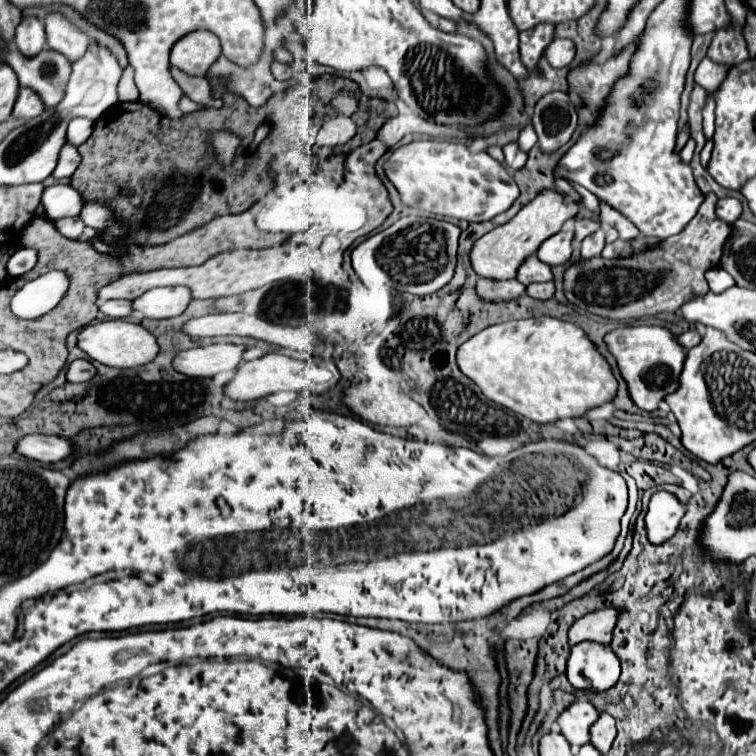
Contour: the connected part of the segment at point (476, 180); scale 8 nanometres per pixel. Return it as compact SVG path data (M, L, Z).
M418 140L400 146L384 164L386 176L400 192L406 206L414 206L444 218L484 222L508 210L518 198L520 188L506 166L488 152L472 154L462 142Z

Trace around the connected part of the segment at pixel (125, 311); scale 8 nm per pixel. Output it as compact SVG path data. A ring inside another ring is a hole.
M108 300L100 306L100 310L110 318L126 318L132 314L132 302L130 300Z

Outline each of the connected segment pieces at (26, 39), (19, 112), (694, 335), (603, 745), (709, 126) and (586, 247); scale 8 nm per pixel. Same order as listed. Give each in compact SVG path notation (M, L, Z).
M26 16L26 18L22 18L22 22L20 22L18 28L16 28L14 44L16 44L16 48L18 48L24 56L34 56L34 54L38 54L38 52L46 46L44 24L42 24L36 16Z
M20 88L18 100L16 100L14 110L12 110L12 116L14 116L14 118L30 120L30 118L42 114L42 110L44 110L42 98L40 98L34 90L30 90L30 88Z
M688 330L688 332L684 332L682 336L678 336L678 342L680 342L680 344L686 348L686 350L690 350L690 348L698 346L698 344L702 342L702 338L700 338L700 334L698 334L698 332Z
M600 714L598 722L590 728L590 744L594 744L594 748L598 748L598 752L606 754L612 746L614 736L616 736L614 718L608 714Z
M712 96L706 98L706 106L704 106L704 134L706 138L712 138L714 134L714 98Z
M598 230L582 240L582 258L586 260L592 256L600 256L602 248L604 248L604 230Z

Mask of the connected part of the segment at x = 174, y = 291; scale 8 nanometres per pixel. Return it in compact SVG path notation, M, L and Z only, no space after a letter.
M160 286L144 292L134 300L134 310L144 318L174 318L180 316L192 302L186 286Z

